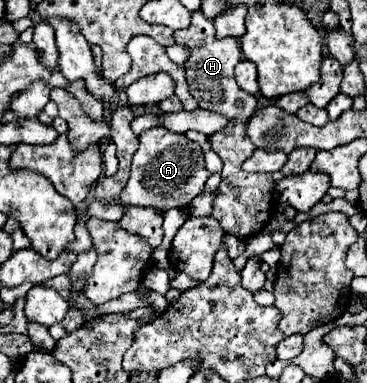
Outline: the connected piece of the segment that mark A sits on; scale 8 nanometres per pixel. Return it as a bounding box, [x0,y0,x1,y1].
[121,126,211,212]

